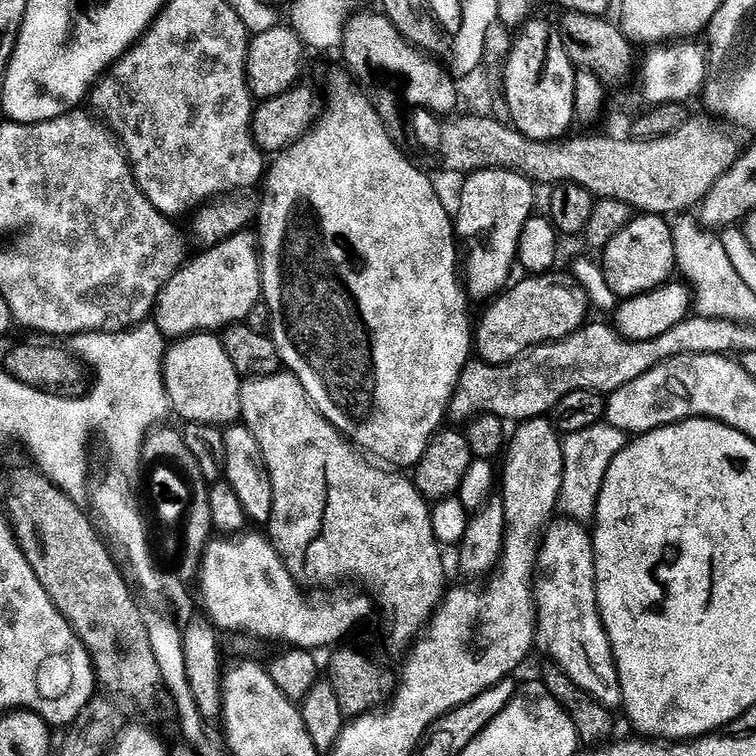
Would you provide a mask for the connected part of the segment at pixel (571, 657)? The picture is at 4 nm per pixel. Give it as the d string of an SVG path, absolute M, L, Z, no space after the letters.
M559 517L548 525L536 568L532 589L537 609L535 649L548 656L548 660L559 665L578 686L588 691L603 706L611 710L624 705L624 691L617 674L615 656L609 634L604 629L597 602L596 551L593 535L585 523L568 517Z

